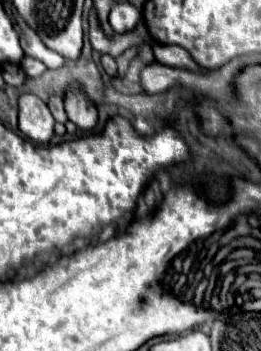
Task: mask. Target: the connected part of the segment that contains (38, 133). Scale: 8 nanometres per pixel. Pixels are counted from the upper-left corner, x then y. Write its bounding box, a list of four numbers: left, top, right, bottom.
[18,93,54,143]

